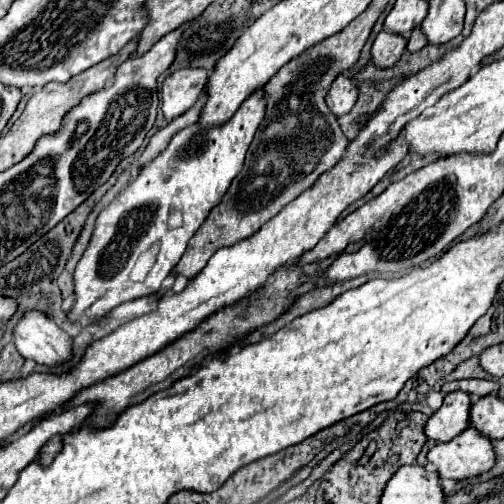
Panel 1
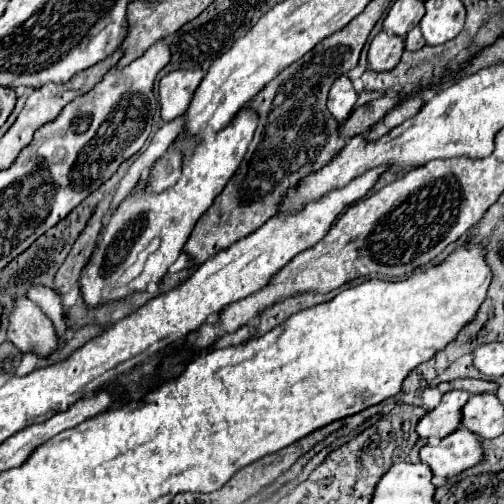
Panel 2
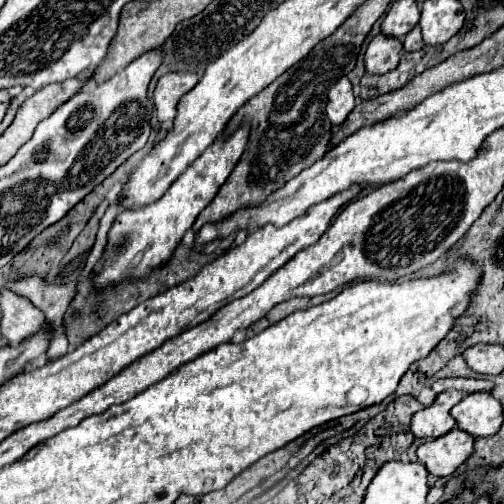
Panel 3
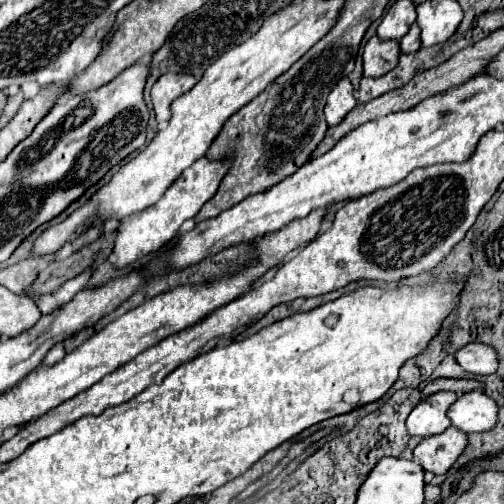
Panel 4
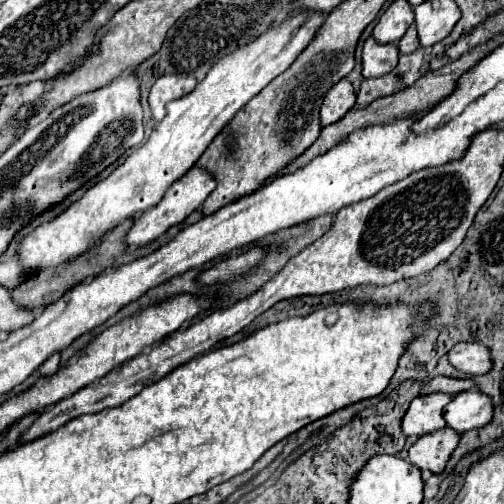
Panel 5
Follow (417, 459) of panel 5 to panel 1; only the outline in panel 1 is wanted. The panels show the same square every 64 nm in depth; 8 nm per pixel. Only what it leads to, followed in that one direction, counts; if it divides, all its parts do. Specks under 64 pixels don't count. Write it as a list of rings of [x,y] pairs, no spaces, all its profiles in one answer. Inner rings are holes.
[[[468,428],[454,440],[434,446],[428,452],[428,462],[438,466],[440,478],[466,480],[488,472],[496,464],[496,452],[488,436]]]

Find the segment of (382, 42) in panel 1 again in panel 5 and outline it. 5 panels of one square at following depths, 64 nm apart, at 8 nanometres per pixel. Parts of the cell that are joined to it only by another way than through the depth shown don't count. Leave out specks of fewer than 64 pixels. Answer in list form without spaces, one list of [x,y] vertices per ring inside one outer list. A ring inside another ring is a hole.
[[[368,38],[364,42],[362,62],[364,62],[364,68],[362,68],[364,78],[384,76],[398,64],[398,46],[378,44],[374,38]]]

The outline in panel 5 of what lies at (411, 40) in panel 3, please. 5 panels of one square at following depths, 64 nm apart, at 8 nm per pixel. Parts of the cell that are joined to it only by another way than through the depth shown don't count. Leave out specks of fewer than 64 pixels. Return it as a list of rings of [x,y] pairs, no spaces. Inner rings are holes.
[[[412,24],[412,26],[408,28],[408,32],[402,36],[402,40],[398,42],[398,48],[400,48],[400,54],[410,54],[410,52],[414,52],[418,46],[420,46],[418,32],[416,32],[416,26]]]

